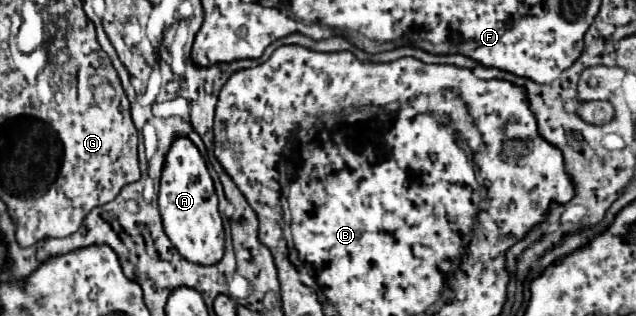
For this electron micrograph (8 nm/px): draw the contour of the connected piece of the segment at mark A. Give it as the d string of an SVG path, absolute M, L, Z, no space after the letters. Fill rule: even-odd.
M177 136L165 156L159 186L159 214L167 238L183 258L195 264L217 264L223 258L223 220L217 210L217 194L205 160L187 136Z

